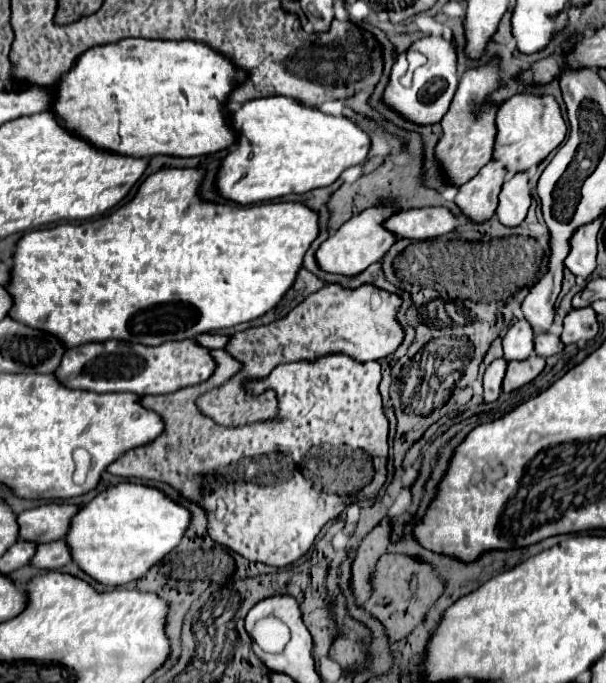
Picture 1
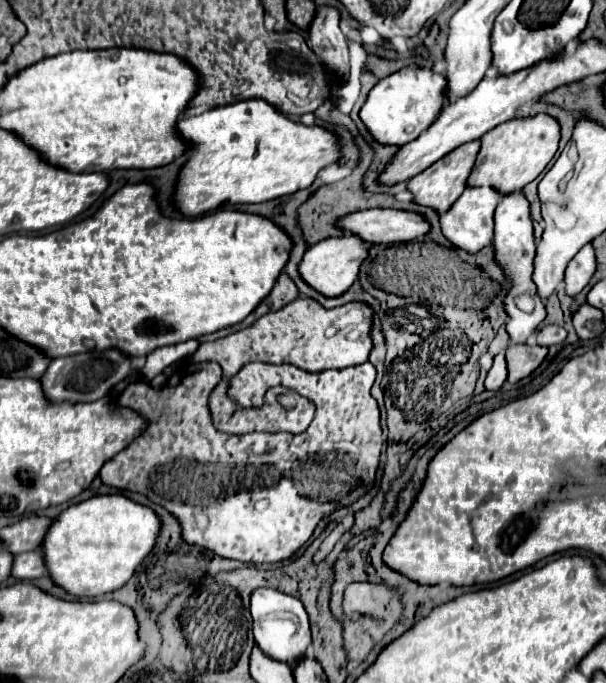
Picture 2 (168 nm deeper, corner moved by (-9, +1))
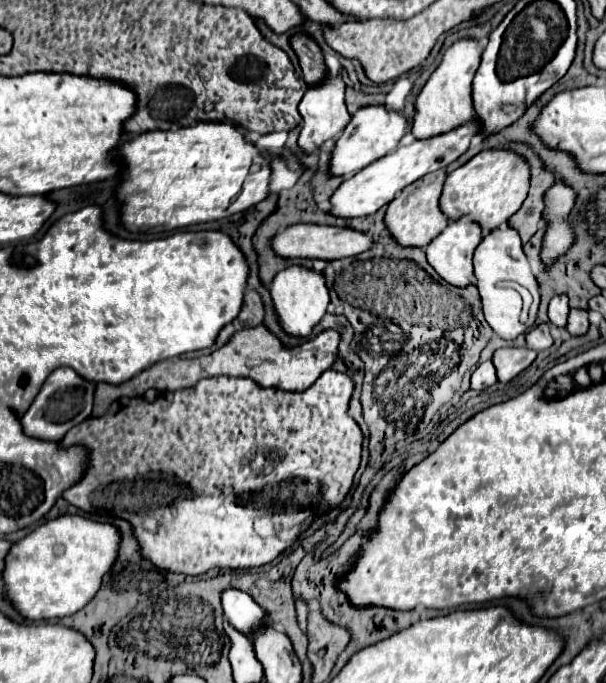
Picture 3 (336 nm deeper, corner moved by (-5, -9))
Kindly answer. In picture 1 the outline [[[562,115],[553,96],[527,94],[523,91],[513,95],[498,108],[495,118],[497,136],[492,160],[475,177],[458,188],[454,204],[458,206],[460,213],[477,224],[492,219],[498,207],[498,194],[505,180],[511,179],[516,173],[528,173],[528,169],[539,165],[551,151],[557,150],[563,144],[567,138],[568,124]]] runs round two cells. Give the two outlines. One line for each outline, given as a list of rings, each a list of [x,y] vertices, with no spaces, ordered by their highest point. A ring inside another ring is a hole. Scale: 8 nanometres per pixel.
[[[521,92],[513,95],[497,111],[495,125],[497,136],[494,141],[492,160],[505,165],[505,180],[514,174],[527,172],[539,165],[551,151],[557,150],[567,138],[568,124],[562,116],[558,102],[553,96],[540,96]]]
[[[490,160],[475,177],[458,188],[454,204],[460,213],[477,224],[492,219],[498,207],[498,194],[505,176],[505,165]]]

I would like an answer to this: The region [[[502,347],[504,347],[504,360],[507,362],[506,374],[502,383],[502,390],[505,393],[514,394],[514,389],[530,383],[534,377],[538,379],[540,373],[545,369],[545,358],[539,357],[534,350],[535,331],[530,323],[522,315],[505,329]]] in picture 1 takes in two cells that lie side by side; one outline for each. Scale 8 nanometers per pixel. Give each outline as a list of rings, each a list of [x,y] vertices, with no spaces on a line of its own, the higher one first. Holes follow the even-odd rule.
[[[522,315],[505,329],[502,347],[504,360],[526,360],[534,350],[535,331]]]
[[[531,353],[526,360],[507,361],[506,374],[502,383],[505,393],[514,394],[514,389],[530,383],[534,377],[538,379],[540,373],[545,369],[545,358]]]

